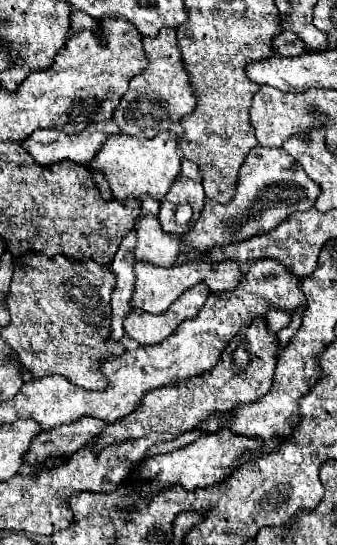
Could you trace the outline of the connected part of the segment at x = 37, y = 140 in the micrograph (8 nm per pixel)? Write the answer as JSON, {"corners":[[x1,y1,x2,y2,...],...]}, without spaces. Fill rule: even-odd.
{"corners":[[103,121,89,125,85,131,77,135,65,135,63,131,49,131,49,129,39,129,33,131,27,139,25,145,31,153,31,157,39,165,53,165,63,159,87,165,101,145,107,141,109,135,119,135,121,129,117,127,115,121]]}

